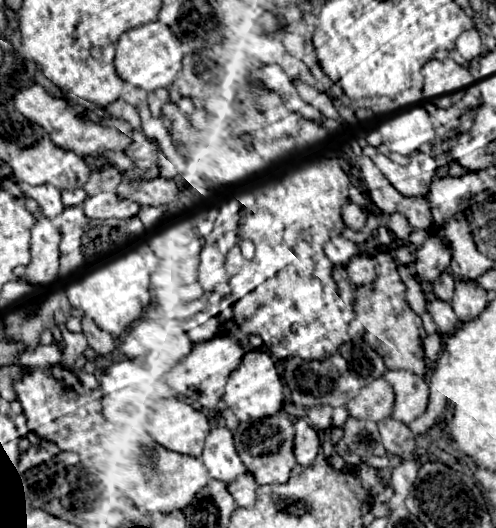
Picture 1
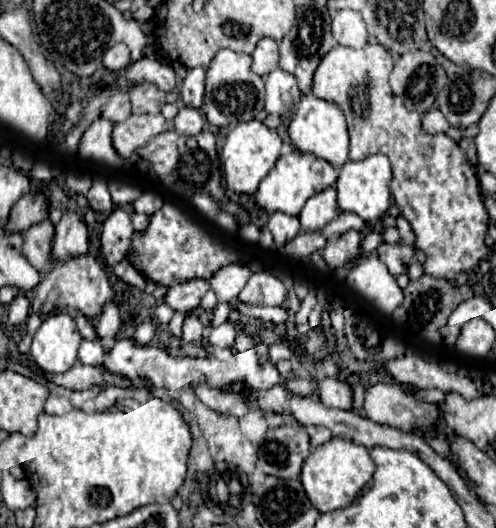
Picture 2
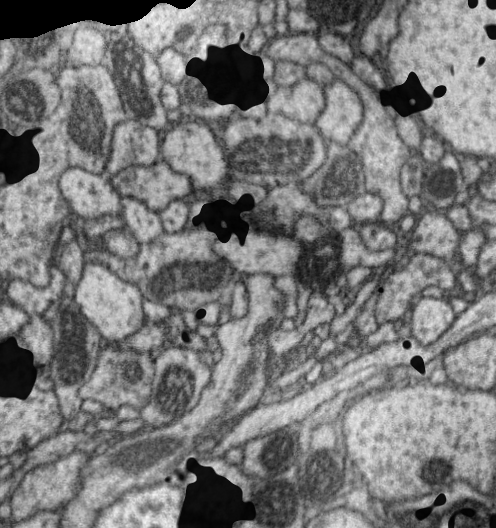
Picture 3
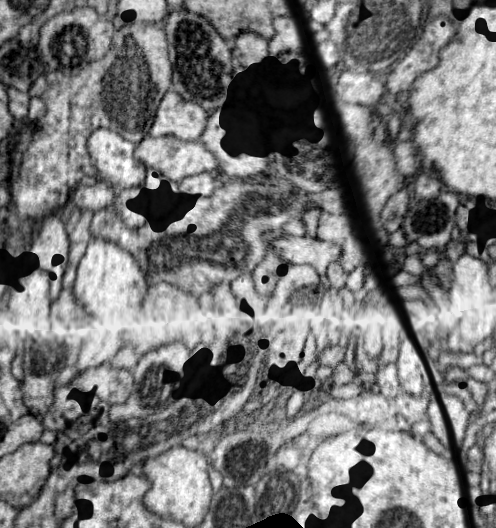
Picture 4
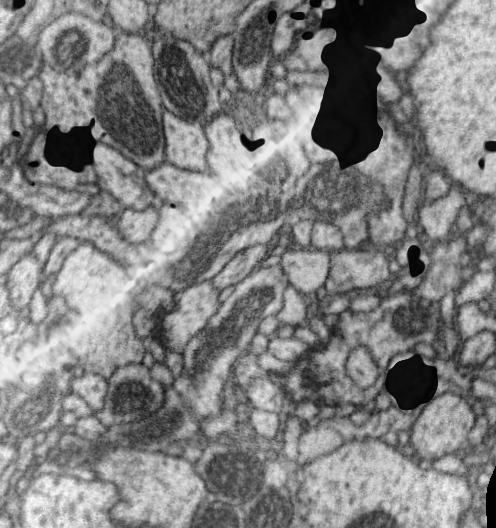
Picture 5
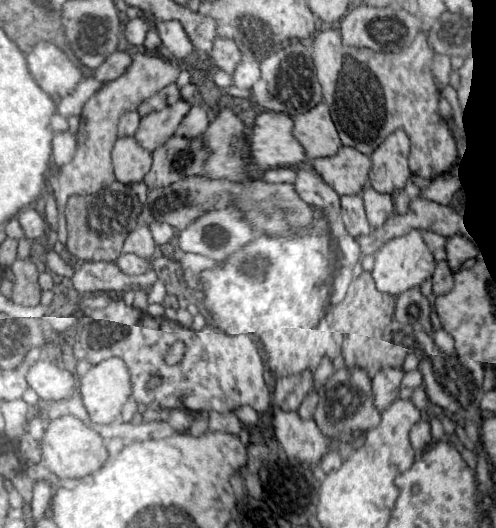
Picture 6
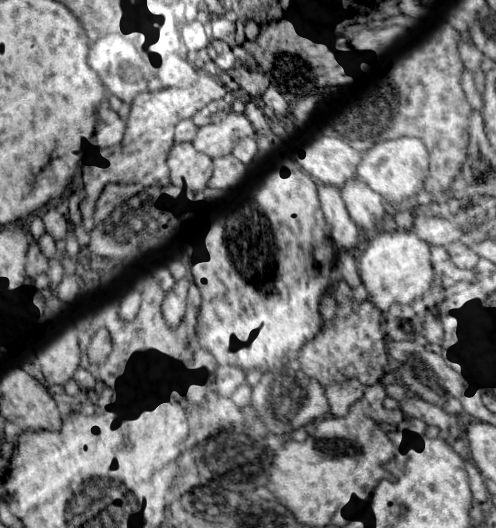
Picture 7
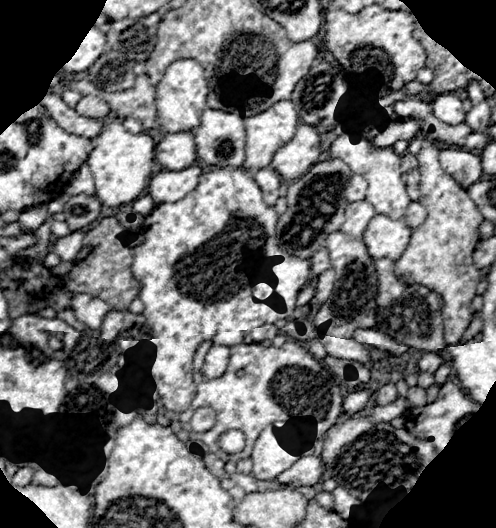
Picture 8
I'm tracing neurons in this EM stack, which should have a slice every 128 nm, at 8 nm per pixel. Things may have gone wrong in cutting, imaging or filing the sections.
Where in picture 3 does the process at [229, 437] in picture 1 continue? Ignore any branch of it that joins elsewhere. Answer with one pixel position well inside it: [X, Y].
[170, 99]

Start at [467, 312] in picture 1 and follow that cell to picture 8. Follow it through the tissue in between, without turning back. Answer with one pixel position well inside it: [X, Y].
[416, 396]

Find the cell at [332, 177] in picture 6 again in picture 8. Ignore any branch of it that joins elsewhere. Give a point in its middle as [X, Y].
[219, 140]

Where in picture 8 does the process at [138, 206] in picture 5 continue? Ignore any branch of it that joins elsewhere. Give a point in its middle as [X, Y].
[179, 97]

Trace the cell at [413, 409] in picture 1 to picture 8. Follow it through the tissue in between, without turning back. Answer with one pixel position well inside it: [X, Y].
[385, 236]

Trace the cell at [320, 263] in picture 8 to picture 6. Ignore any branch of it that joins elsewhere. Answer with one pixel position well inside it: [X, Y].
[161, 233]

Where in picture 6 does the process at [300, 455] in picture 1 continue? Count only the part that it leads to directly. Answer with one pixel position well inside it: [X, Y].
[173, 34]

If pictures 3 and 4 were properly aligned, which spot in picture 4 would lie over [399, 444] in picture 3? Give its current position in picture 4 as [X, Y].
[375, 486]

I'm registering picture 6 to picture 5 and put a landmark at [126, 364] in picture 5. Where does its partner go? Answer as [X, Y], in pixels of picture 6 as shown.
[361, 345]

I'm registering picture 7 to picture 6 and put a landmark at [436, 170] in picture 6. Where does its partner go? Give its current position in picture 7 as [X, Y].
[448, 181]

